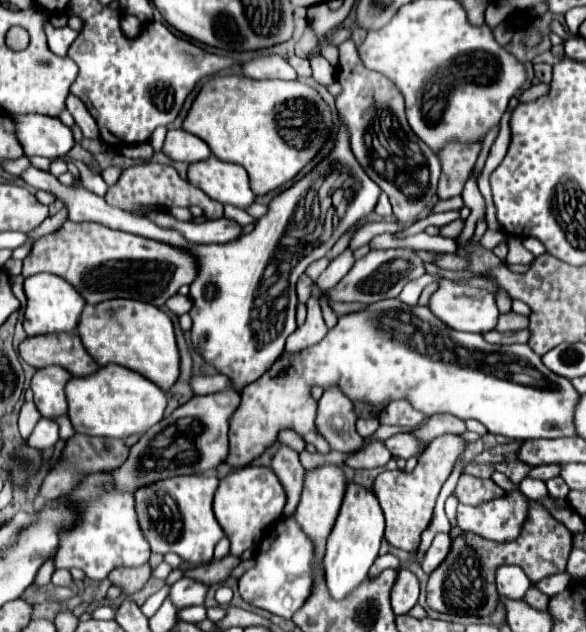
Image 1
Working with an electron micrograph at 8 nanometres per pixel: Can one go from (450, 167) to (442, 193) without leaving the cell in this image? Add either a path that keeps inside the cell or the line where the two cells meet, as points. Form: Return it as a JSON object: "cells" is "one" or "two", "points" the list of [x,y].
{"cells":"one","points":[[451,191]]}

